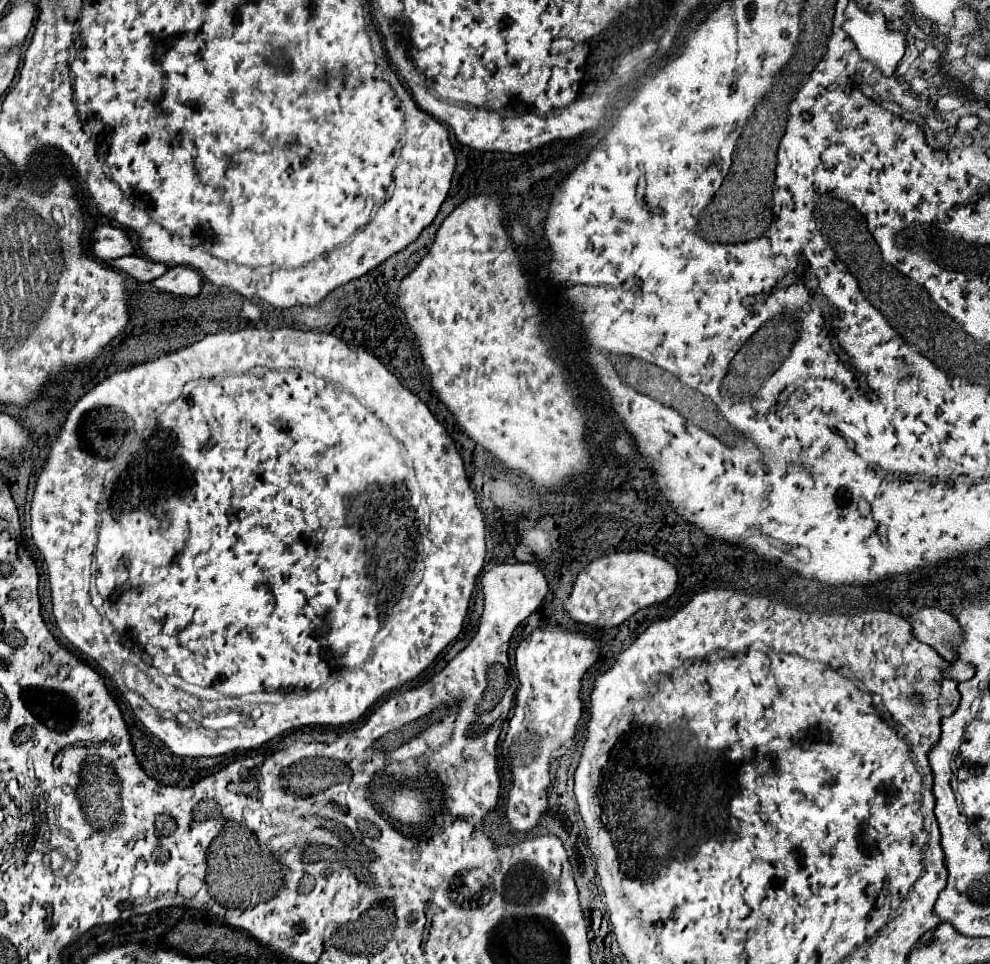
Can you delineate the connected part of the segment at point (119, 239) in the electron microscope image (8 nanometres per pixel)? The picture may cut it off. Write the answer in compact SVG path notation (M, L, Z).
M104 225L92 233L92 253L102 261L110 261L124 255L134 255L136 247L124 229Z

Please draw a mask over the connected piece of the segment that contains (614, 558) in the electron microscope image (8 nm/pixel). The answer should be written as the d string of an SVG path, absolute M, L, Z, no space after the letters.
M640 551L612 553L594 559L588 567L580 571L564 609L576 623L592 625L598 629L616 627L632 617L638 609L666 601L674 593L676 583L676 569L656 555Z

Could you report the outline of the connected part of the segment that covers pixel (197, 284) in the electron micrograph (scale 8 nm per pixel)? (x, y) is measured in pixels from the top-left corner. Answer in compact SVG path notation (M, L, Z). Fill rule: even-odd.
M186 265L170 267L164 277L158 277L152 285L158 287L160 291L172 293L172 295L182 295L182 297L196 297L202 289L202 275Z

